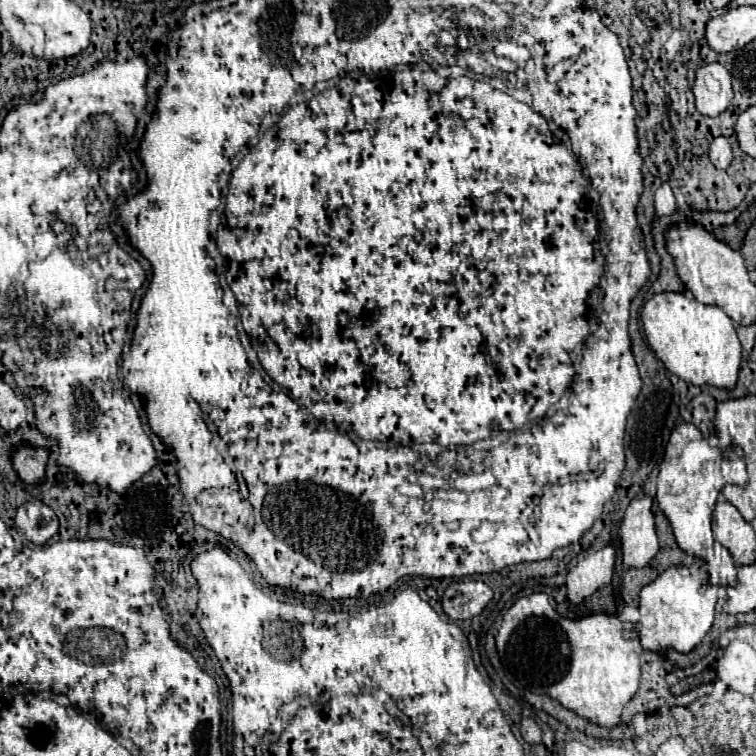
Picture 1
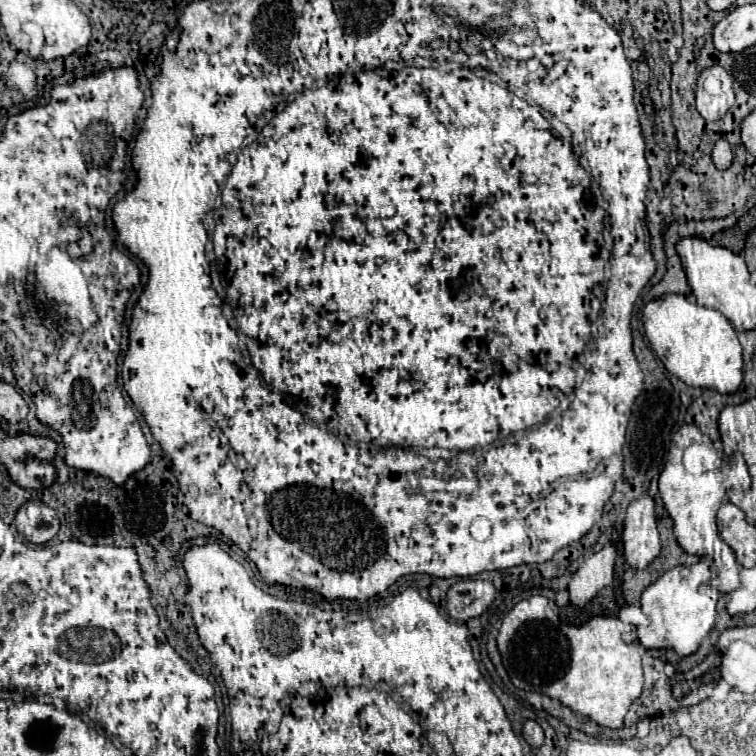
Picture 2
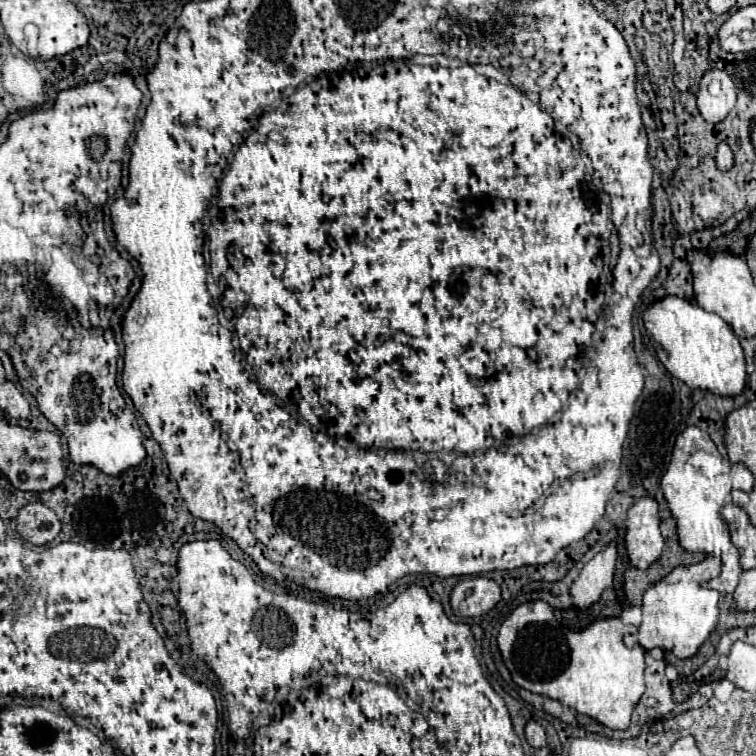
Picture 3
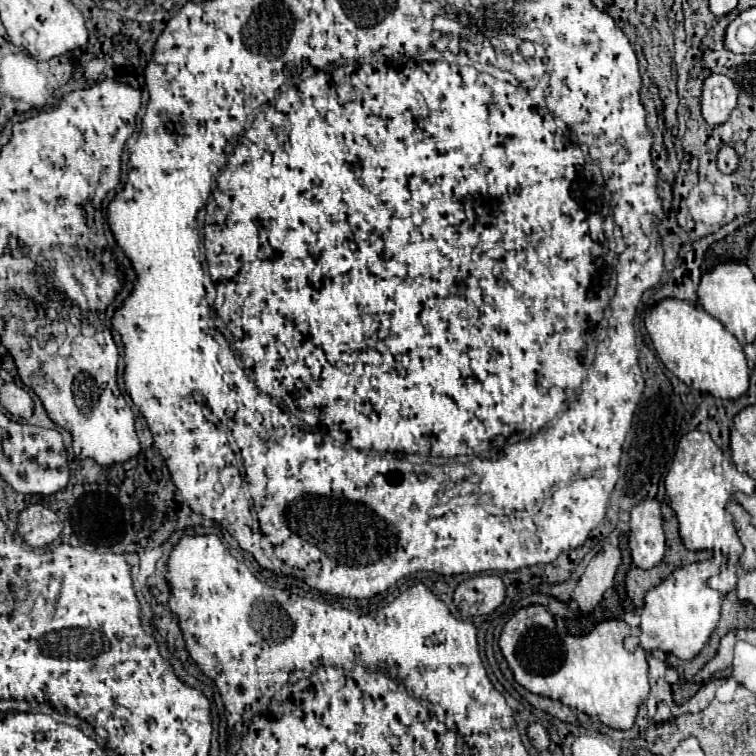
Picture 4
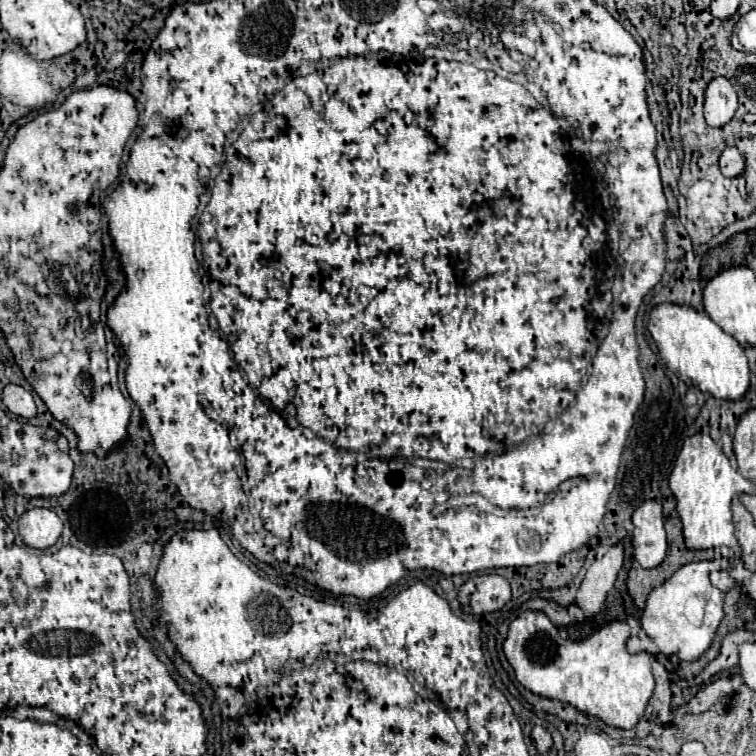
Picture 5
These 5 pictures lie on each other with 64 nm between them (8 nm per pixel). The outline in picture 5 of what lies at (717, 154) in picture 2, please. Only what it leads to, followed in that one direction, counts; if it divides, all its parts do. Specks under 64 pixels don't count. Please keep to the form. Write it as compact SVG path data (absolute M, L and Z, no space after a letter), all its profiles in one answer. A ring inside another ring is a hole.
M726 148L720 156L720 170L726 178L736 178L744 172L746 160L738 148Z

